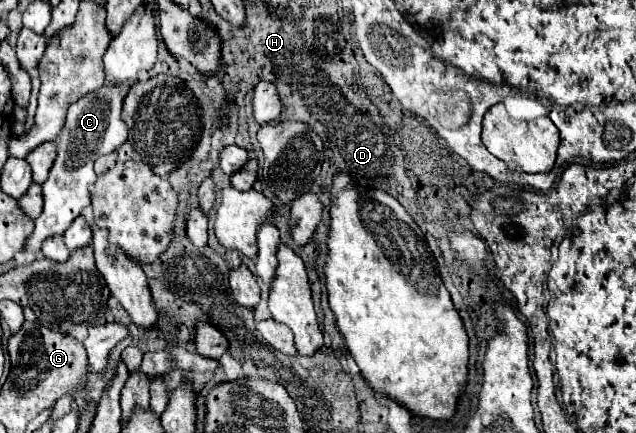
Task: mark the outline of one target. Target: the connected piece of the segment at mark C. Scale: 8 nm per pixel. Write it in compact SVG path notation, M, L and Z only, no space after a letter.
M111 83L103 85L97 91L91 91L89 95L83 95L77 103L69 107L65 125L57 139L57 159L49 169L47 181L43 183L43 213L35 219L35 231L29 237L25 251L37 251L49 235L65 233L71 221L81 215L81 211L89 205L89 187L97 179L93 171L95 159L115 153L127 137L127 127L121 119L125 93L127 91L123 91L123 85Z

